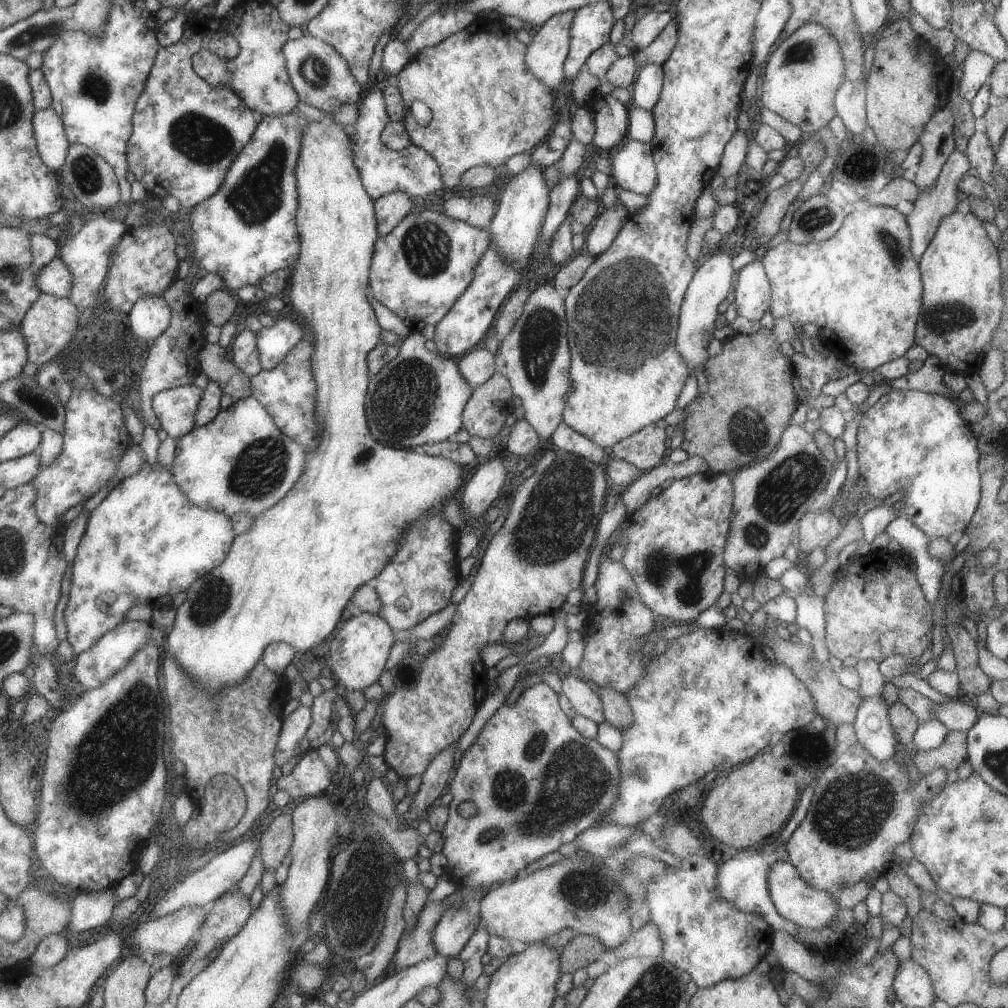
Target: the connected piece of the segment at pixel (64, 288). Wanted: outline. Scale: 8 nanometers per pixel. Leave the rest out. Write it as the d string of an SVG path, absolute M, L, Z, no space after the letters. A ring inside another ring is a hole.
M59 256L46 267L41 268L41 271L43 271L43 279L36 276L35 280L42 293L65 298L71 296L74 276L66 261Z

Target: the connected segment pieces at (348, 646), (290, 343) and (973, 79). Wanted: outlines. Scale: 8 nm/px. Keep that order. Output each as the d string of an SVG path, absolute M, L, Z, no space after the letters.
M356 613L346 616L340 630L329 642L329 658L325 661L326 671L337 682L338 690L363 690L376 682L377 677L384 673L384 664L388 652L394 643L392 628L378 614Z
M278 319L271 328L263 327L256 334L256 344L258 349L258 359L261 361L263 370L271 370L275 365L283 360L283 357L301 340L302 326L288 319Z
M970 49L963 61L962 76L959 81L959 94L969 102L980 86L991 74L996 60L988 54Z

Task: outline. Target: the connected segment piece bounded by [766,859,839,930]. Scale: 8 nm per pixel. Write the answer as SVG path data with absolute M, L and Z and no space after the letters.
M774 860L766 872L767 890L775 910L784 919L791 921L796 927L817 930L833 925L833 916L839 909L831 899L831 894L811 888L788 861Z

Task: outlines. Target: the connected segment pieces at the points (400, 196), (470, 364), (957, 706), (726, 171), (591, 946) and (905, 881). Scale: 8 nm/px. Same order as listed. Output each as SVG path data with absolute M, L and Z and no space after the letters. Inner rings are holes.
M393 191L374 200L374 215L377 232L385 236L411 210L410 196L404 192Z
M485 347L464 354L458 360L457 368L472 389L489 380L498 371L495 367L494 354Z
M951 698L946 703L939 703L932 709L940 723L943 723L949 731L963 731L966 733L979 718L978 712L973 706Z
M735 131L724 146L718 169L716 170L717 174L721 175L724 180L727 180L729 176L739 176L741 168L743 168L743 174L746 174L744 160L746 150L750 145L752 145L752 140L748 132Z
M575 935L559 952L560 972L572 973L577 969L586 968L605 950L607 948L604 944L594 936Z
M893 862L883 875L887 879L890 891L904 900L906 914L912 919L922 909L920 888L907 876L899 863Z

